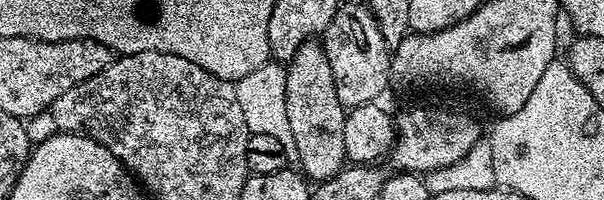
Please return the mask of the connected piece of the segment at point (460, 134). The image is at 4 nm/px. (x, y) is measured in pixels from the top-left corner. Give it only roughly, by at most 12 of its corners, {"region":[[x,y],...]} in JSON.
{"region":[[412,106],[394,118],[400,172],[462,160],[481,141],[460,110]]}

